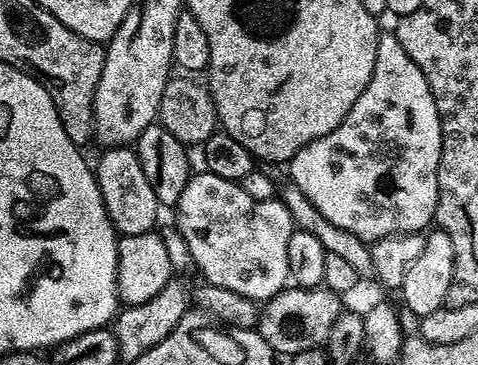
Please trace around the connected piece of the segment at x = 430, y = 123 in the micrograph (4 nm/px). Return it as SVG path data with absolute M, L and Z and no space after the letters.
M381 34L378 41L378 53L374 61L374 73L370 85L354 101L350 113L326 137L310 141L287 164L290 182L298 185L302 193L338 229L354 233L364 243L375 245L381 239L392 236L411 235L425 230L436 218L438 205L438 165L442 153L442 133L436 102L430 85L410 61L410 53L402 49L395 34Z

